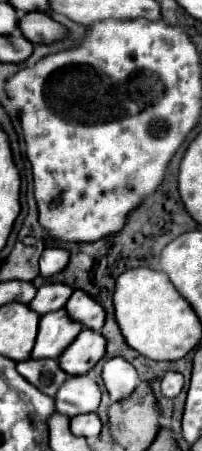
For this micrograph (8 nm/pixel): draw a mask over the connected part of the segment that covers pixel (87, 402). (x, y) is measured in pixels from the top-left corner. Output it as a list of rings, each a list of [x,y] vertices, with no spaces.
[[[69,376],[55,396],[55,410],[73,418],[95,412],[101,402],[101,392],[89,376]]]

